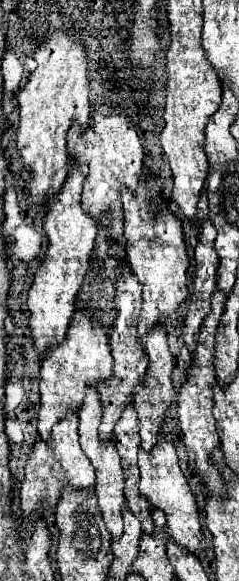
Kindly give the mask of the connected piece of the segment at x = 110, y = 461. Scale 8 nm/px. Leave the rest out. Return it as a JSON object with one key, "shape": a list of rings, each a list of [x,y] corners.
{"shape":[[[88,387],[86,389],[86,397],[82,401],[82,407],[78,411],[80,415],[80,427],[78,427],[78,433],[80,433],[80,445],[82,445],[82,451],[88,455],[88,459],[92,461],[94,469],[96,469],[96,493],[98,493],[98,505],[102,509],[102,517],[108,525],[108,531],[112,533],[112,537],[120,537],[120,531],[122,531],[122,505],[124,505],[124,473],[122,473],[122,465],[120,465],[120,455],[116,451],[116,445],[114,445],[114,439],[110,441],[102,441],[100,435],[98,435],[98,425],[100,425],[100,419],[102,419],[102,401],[100,401],[100,395],[94,387]]]}

